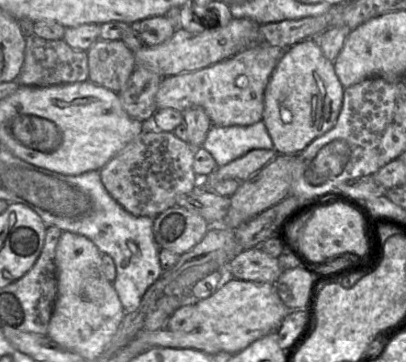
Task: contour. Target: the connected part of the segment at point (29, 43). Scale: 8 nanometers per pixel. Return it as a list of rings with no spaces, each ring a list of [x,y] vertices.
[[[31,35],[25,38],[24,62],[17,78],[19,85],[48,87],[88,80],[86,51],[76,51],[61,40],[46,40]]]

